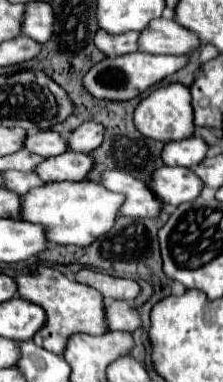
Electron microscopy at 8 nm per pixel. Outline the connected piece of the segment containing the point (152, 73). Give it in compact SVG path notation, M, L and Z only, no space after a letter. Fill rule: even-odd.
M127 53L121 57L107 57L99 63L95 63L87 75L83 77L83 87L93 95L95 99L109 99L109 101L127 101L137 97L139 93L147 91L151 85L159 83L167 75L173 75L187 63L187 57L183 55L149 55L149 53Z

